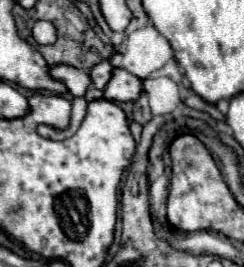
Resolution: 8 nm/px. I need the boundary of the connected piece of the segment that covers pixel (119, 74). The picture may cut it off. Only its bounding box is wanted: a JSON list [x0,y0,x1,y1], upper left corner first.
[104,68,142,102]

